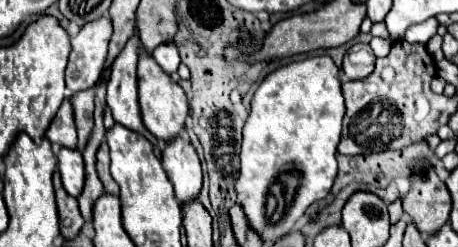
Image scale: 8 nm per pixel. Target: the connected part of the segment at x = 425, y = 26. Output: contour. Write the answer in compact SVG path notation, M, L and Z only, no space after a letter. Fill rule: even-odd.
M434 17L420 23L420 25L412 25L406 31L406 41L410 41L410 43L428 43L428 39L436 33L436 27L438 27L438 21Z

